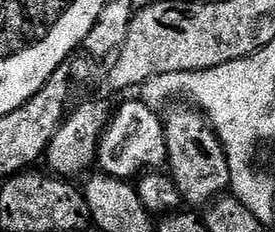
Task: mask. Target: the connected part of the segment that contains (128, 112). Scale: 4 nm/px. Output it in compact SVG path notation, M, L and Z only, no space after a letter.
M129 101L119 106L111 121L112 117L104 126L97 151L102 174L118 179L133 179L146 171L160 170L166 164L167 147L162 118L157 118L143 102Z

